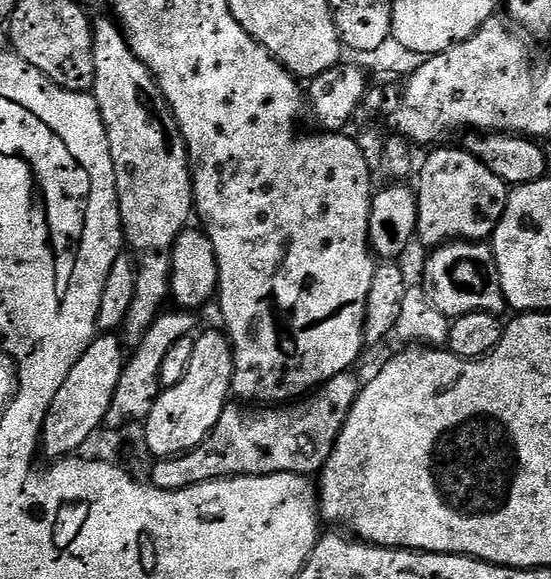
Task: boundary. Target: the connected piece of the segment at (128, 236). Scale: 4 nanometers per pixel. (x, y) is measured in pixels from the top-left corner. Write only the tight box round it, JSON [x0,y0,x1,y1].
[92,17,196,345]

